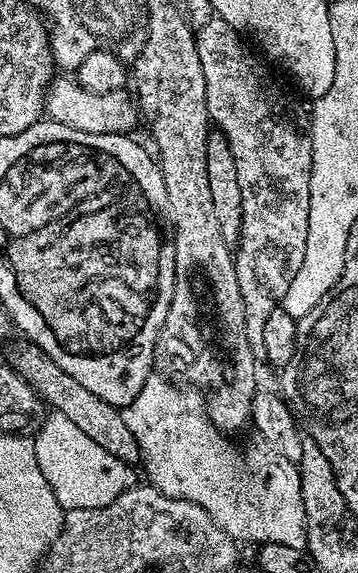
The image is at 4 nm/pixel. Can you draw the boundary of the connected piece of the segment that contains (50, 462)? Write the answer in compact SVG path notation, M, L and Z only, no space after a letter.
M58 411L49 415L34 436L34 447L39 469L63 511L105 508L127 489L136 486L136 468L132 464L112 456Z

